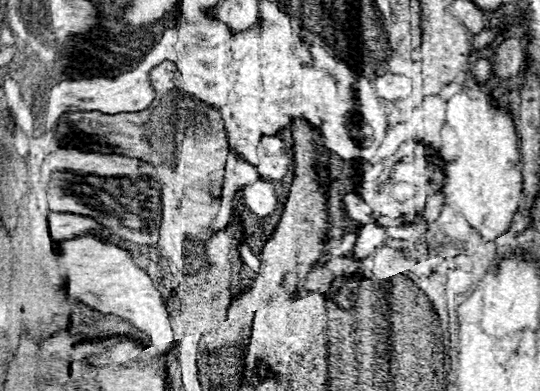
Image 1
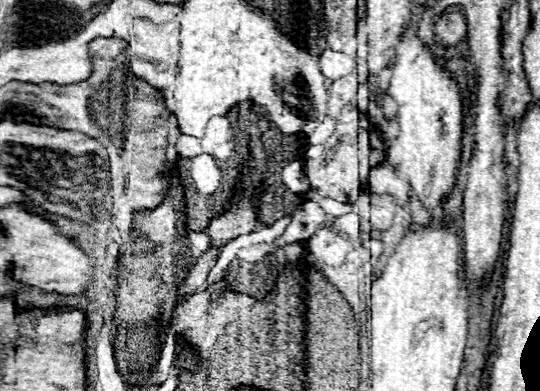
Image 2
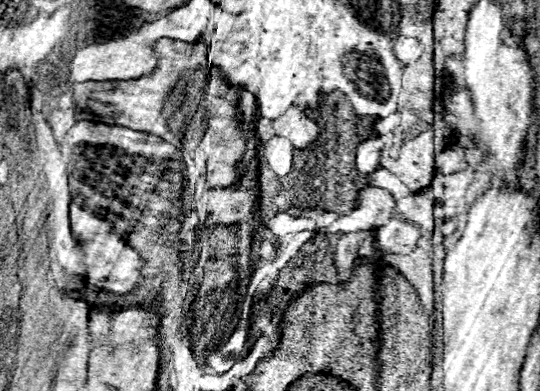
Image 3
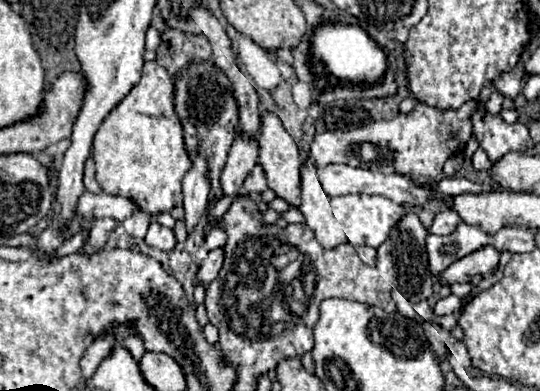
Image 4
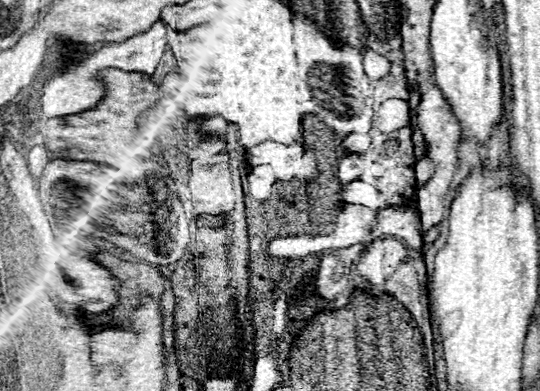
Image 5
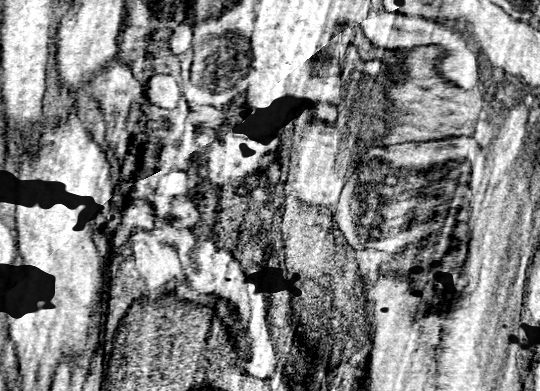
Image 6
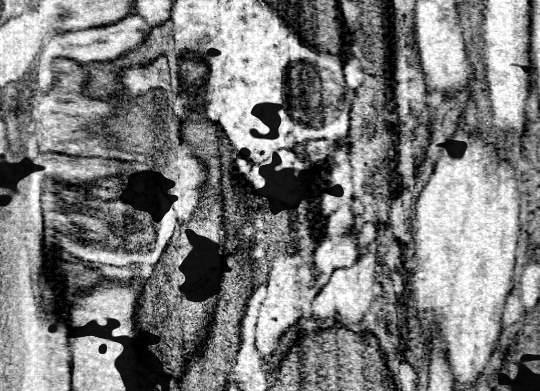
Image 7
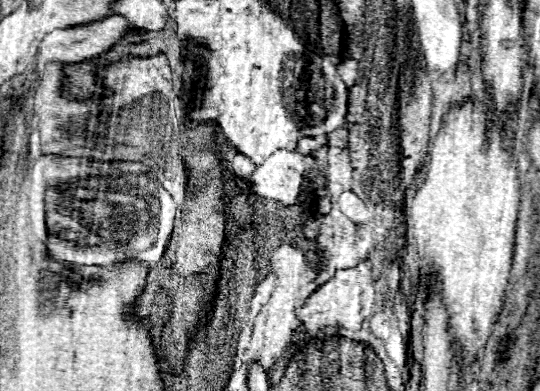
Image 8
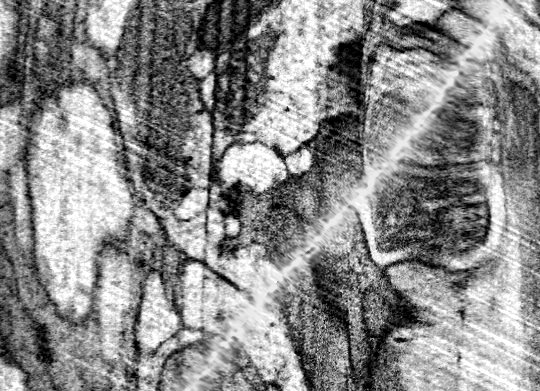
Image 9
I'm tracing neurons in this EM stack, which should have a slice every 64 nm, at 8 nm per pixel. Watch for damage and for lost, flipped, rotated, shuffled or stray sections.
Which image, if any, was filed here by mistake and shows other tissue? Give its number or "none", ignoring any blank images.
4

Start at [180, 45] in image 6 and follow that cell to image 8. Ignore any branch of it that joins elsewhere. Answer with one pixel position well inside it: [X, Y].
[348, 69]

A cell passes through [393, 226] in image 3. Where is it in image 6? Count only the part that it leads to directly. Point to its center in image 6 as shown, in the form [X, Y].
[149, 258]

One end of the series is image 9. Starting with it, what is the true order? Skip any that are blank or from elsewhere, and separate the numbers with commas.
9, 8, 7, 6, 5, 3, 2, 1

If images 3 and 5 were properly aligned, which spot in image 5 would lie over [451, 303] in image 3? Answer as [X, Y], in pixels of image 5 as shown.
[448, 311]

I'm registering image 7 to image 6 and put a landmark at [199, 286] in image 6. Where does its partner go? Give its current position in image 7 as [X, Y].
[309, 304]

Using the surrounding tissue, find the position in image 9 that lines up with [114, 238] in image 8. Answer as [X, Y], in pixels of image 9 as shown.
[421, 243]

